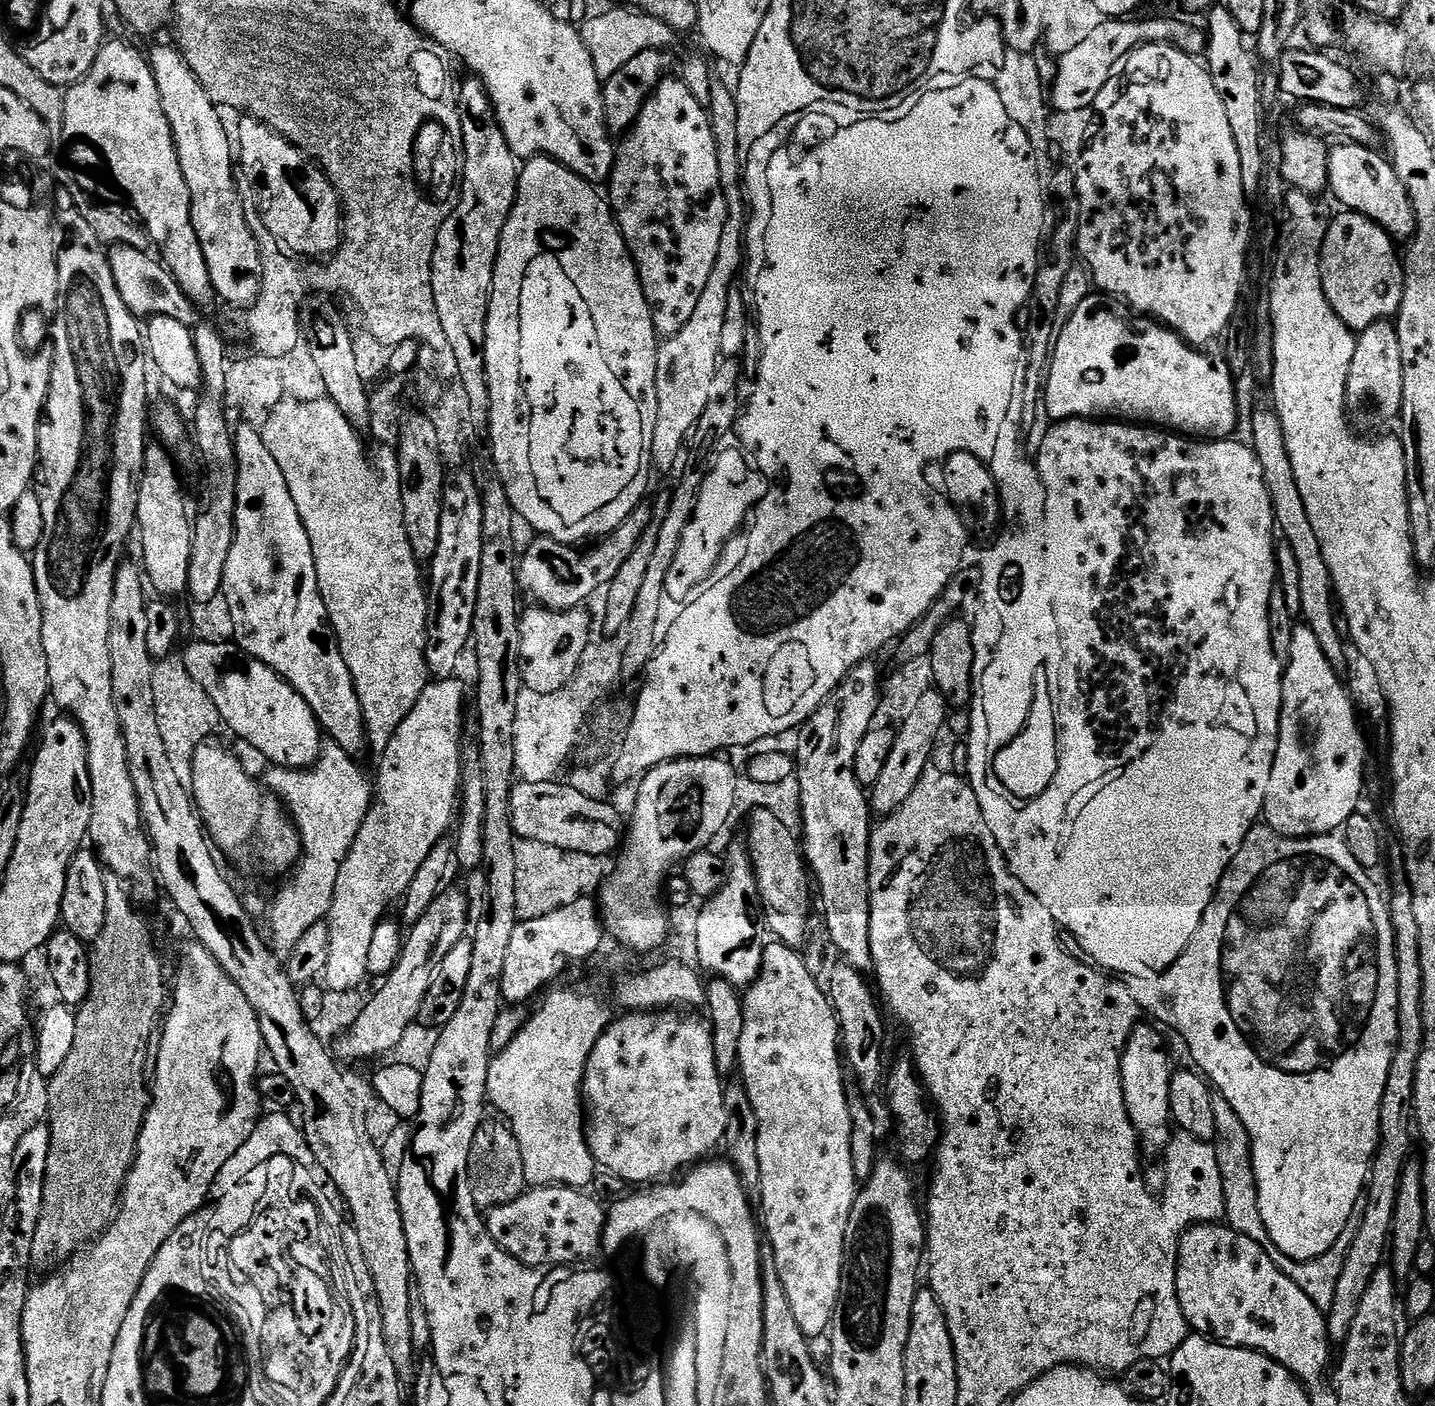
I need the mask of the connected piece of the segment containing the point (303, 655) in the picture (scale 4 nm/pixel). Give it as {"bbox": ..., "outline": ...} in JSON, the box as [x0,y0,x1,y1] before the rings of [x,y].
{"bbox":[223,424,366,757],"outline":[[[244,424],[240,429],[236,428],[234,432],[235,448],[236,448],[236,464],[237,464],[237,486],[236,486],[236,508],[233,510],[233,544],[230,546],[229,557],[226,558],[224,565],[223,594],[229,600],[230,610],[235,616],[235,643],[248,655],[260,660],[266,666],[270,666],[280,675],[291,688],[298,694],[302,694],[302,698],[308,703],[308,709],[316,715],[316,721],[320,723],[323,735],[327,737],[331,743],[340,747],[343,752],[347,752],[349,756],[359,757],[359,752],[366,748],[366,733],[364,730],[364,715],[362,708],[358,702],[358,694],[356,687],[352,681],[352,672],[346,666],[346,662],[342,658],[340,648],[336,644],[336,638],[329,623],[328,611],[324,605],[324,599],[320,593],[318,586],[318,574],[314,566],[314,558],[312,557],[312,547],[310,540],[306,534],[306,530],[300,521],[297,507],[294,506],[294,500],[290,498],[290,490],[286,486],[286,478],[282,478],[282,470],[278,470],[278,462],[274,462],[274,454],[270,454],[270,450],[266,450],[266,442],[263,435],[259,431],[256,432],[250,425]]]}

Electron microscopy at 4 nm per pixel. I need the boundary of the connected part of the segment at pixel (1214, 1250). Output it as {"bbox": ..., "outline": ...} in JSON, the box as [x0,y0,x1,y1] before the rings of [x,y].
{"bbox":[1176,1222,1330,1382],"outline":[[[1220,1222],[1210,1224],[1194,1224],[1191,1228],[1181,1233],[1178,1237],[1176,1249],[1176,1297],[1180,1303],[1182,1314],[1186,1318],[1189,1329],[1193,1333],[1201,1336],[1207,1336],[1219,1343],[1229,1344],[1232,1348],[1249,1348],[1252,1352],[1260,1352],[1263,1356],[1270,1357],[1274,1362],[1281,1364],[1287,1372],[1291,1372],[1297,1380],[1307,1382],[1307,1380],[1316,1380],[1324,1372],[1324,1366],[1328,1362],[1328,1344],[1330,1345],[1330,1337],[1327,1333],[1325,1313],[1318,1306],[1314,1306],[1314,1302],[1310,1302],[1310,1298],[1306,1298],[1304,1291],[1298,1287],[1286,1273],[1281,1272],[1276,1265],[1272,1256],[1268,1257],[1264,1253],[1265,1245],[1259,1244],[1259,1239],[1251,1236],[1243,1236],[1242,1233],[1236,1232],[1234,1229],[1225,1226]]]}

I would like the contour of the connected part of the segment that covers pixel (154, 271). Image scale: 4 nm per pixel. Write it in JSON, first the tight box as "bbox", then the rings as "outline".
{"bbox":[107,244,198,326],"outline":[[[122,244],[115,245],[107,253],[108,264],[122,301],[137,318],[165,316],[189,326],[195,325],[198,320],[197,305],[180,289],[178,282],[169,274],[163,263],[155,255],[154,257],[150,255],[142,249],[134,249]]]}

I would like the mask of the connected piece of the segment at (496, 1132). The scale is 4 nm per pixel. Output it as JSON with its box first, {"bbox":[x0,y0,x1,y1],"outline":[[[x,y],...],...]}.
{"bbox":[468,1119,526,1209],"outline":[[[481,1119],[478,1130],[474,1134],[474,1142],[468,1151],[468,1185],[473,1202],[477,1209],[497,1208],[506,1202],[514,1202],[526,1191],[524,1183],[524,1167],[518,1142],[512,1129],[503,1119]]]}

